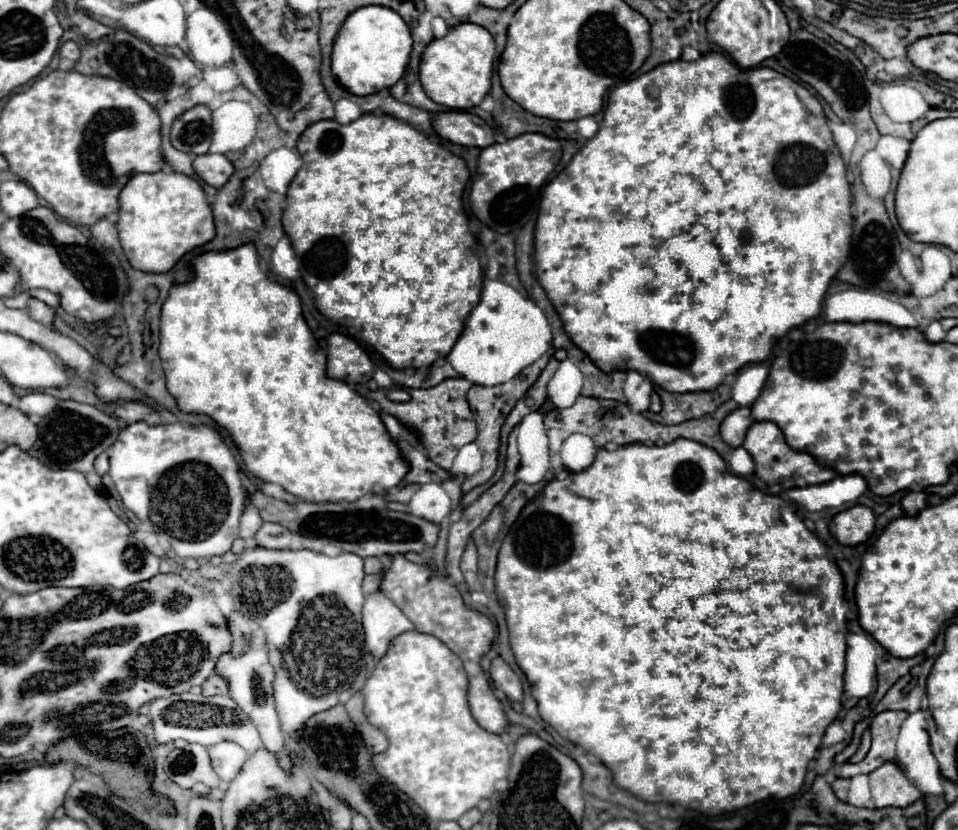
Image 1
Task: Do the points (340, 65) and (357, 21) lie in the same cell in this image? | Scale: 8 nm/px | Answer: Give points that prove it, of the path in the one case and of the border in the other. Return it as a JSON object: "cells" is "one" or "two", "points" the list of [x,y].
{"cells":"one","points":[[348,42]]}

